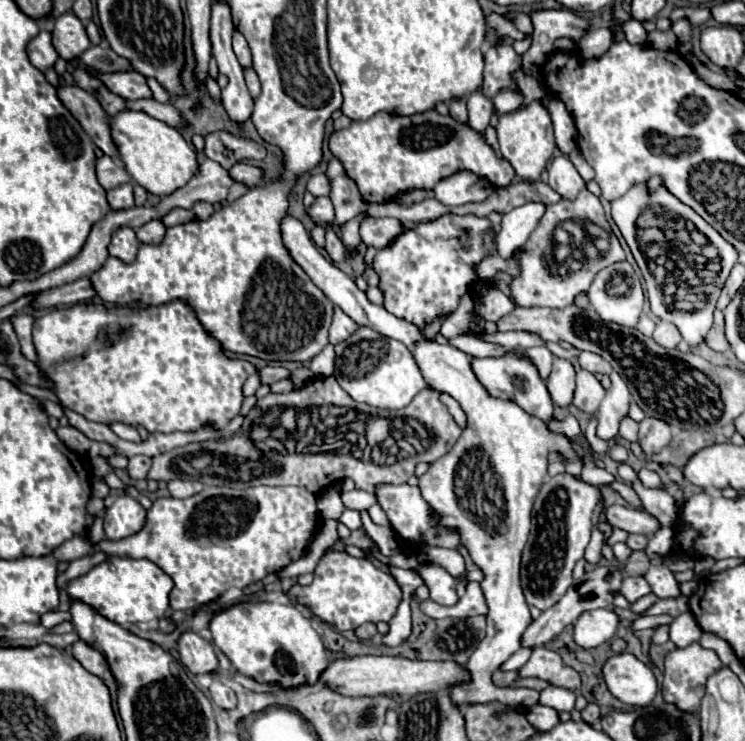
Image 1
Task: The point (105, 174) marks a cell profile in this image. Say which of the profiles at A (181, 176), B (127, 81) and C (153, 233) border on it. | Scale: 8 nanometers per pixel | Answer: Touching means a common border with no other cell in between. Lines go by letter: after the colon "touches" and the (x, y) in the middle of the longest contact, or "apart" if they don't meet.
A: touches (125, 168)
B: apart
C: apart

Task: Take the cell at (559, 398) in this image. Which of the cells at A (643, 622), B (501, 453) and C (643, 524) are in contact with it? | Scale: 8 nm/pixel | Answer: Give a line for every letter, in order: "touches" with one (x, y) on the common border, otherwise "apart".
A: apart
B: apart
C: apart

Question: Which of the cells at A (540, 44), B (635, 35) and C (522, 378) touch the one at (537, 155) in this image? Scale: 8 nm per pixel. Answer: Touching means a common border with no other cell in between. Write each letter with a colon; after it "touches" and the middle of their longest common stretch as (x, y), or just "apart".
A: apart
B: apart
C: apart

